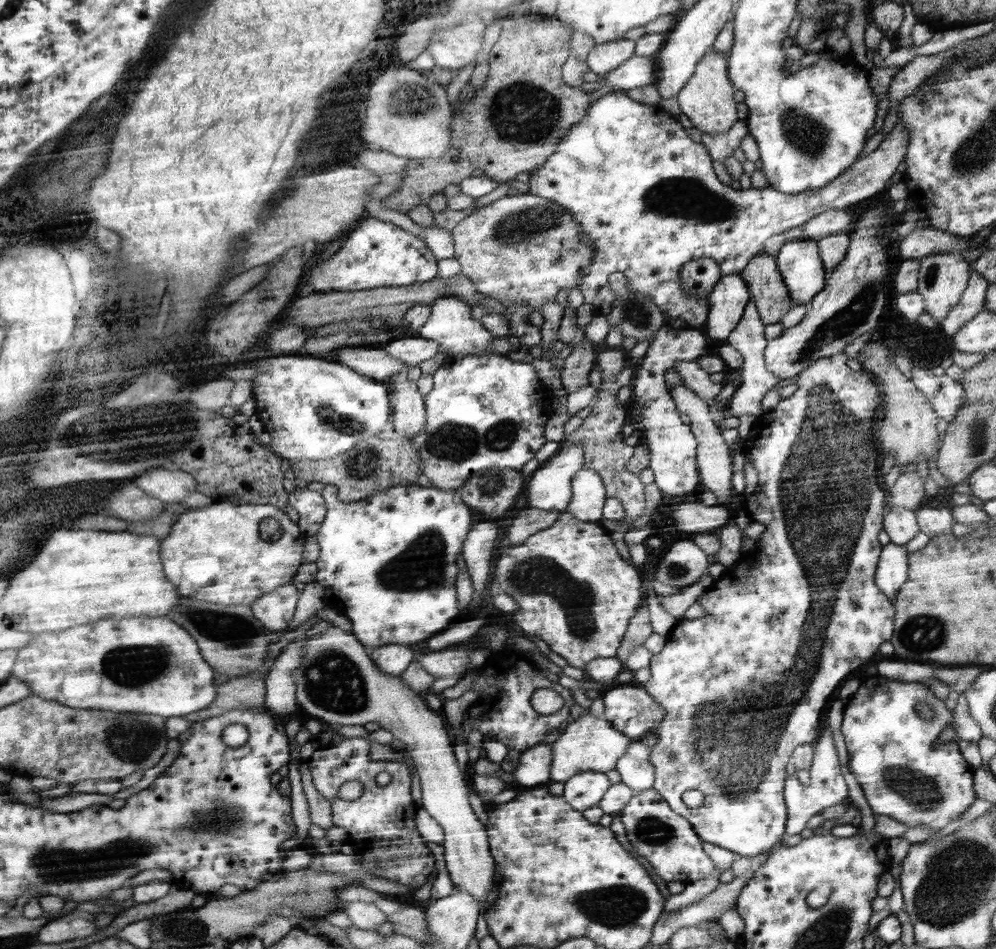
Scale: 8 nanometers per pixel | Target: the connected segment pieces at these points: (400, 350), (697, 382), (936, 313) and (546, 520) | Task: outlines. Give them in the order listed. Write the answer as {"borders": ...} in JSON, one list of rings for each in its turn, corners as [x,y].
{"borders":[[[[422,337],[395,338],[384,346],[384,350],[411,367],[434,358],[438,354],[439,344]]],[[[679,360],[674,367],[681,374],[684,380],[683,385],[704,399],[710,407],[713,406],[724,382],[712,382],[710,380],[711,374],[702,370],[697,361]]],[[[938,254],[919,260],[918,294],[921,294],[928,313],[938,326],[958,304],[968,286],[971,270],[962,255]]],[[[524,506],[520,508],[518,516],[513,519],[507,531],[509,544],[516,546],[531,538],[537,532],[550,528],[556,522],[560,512],[550,512],[541,508]]]]}

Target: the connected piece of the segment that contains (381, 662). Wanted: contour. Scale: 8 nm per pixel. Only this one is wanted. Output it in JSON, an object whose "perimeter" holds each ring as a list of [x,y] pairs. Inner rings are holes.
{"perimeter":[[[388,644],[382,648],[374,647],[369,649],[369,654],[378,669],[390,676],[401,676],[416,659],[416,655],[408,646],[400,646],[400,644]]]}

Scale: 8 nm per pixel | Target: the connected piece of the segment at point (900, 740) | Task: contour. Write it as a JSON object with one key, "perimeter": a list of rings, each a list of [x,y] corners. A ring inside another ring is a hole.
{"perimeter":[[[872,676],[845,703],[842,735],[844,735],[849,756],[849,769],[864,790],[864,796],[874,814],[885,814],[903,822],[909,828],[914,826],[934,828],[940,831],[953,820],[958,819],[978,797],[974,793],[971,767],[962,756],[956,741],[938,743],[942,730],[953,727],[954,714],[946,708],[944,700],[934,696],[922,683],[906,683]],[[918,704],[928,704],[934,712],[932,719],[922,719],[916,713]]]}

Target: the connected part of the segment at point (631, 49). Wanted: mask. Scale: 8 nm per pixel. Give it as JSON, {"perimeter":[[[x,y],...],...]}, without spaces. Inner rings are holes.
{"perimeter":[[[625,38],[595,45],[587,58],[589,70],[599,75],[609,74],[626,60],[633,58],[636,46],[635,40]]]}

